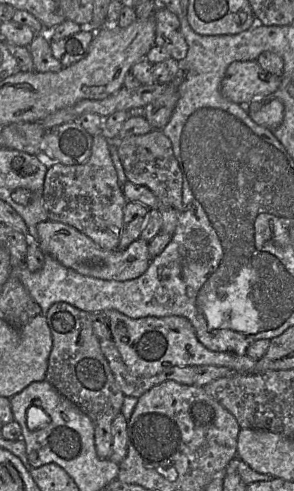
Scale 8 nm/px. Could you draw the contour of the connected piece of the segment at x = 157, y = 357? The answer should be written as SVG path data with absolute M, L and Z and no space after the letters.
M117 310L100 312L107 323L112 340L129 372L138 377L149 377L178 366L212 365L227 367L237 373L253 373L255 360L247 355L232 352L215 352L207 349L197 338L191 322L181 316L145 317L132 319Z

